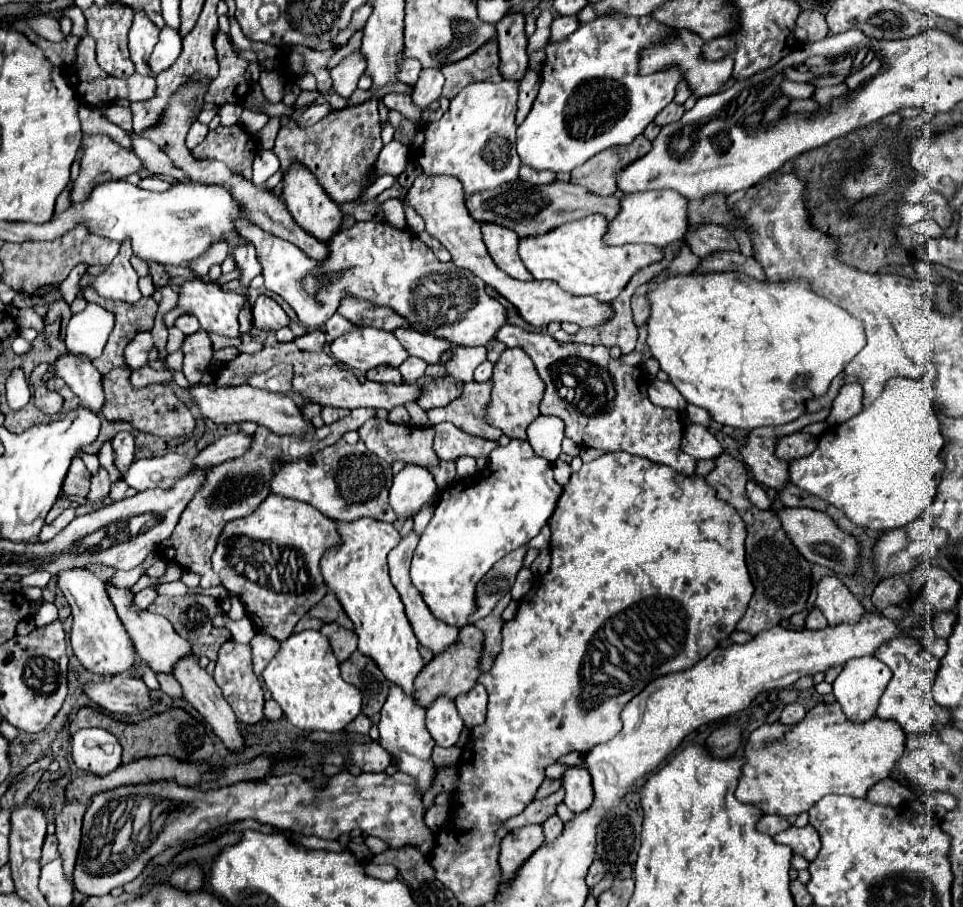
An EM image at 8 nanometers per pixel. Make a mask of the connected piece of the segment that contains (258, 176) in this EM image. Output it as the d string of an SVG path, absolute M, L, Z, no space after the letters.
M261 150L261 152L257 154L253 166L255 166L255 168L253 168L253 178L251 178L251 182L253 182L255 186L263 186L265 180L279 170L279 160L277 160L277 156L273 154L273 150L269 150L269 152L267 152L267 150Z

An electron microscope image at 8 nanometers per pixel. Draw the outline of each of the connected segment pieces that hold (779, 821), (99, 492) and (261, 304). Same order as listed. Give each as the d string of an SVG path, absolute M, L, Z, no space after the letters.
M763 816L757 824L757 830L759 832L765 832L769 836L775 836L779 832L783 832L785 828L789 828L789 820L787 818L781 818L781 816Z
M100 467L97 474L91 477L91 492L89 492L89 498L93 498L95 502L99 502L99 498L107 496L109 492L109 486L111 486L111 478L107 471Z
M259 296L253 304L253 324L261 330L279 330L289 326L289 316L285 310L269 296Z

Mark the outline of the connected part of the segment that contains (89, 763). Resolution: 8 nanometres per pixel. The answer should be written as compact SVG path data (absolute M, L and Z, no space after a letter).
M83 728L73 734L71 754L83 772L107 776L121 766L121 744L103 728Z

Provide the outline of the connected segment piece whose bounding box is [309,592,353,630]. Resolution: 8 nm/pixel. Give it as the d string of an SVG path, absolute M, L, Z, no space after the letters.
M329 592L329 596L325 596L325 600L321 600L321 604L317 604L317 608L313 608L309 614L313 614L315 618L321 618L323 622L337 622L343 628L353 628L353 622L349 620L349 616L345 616L345 610L341 608L337 596L333 596L333 592Z

